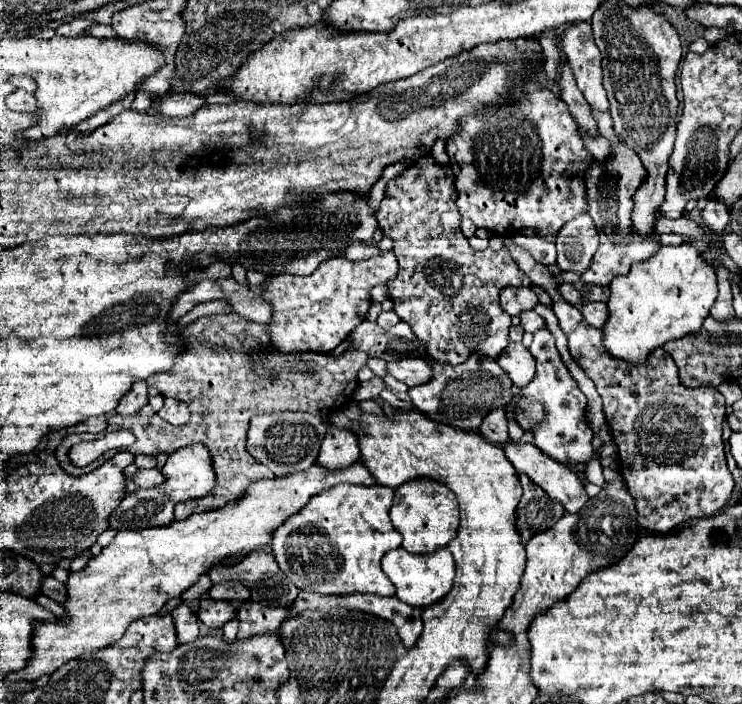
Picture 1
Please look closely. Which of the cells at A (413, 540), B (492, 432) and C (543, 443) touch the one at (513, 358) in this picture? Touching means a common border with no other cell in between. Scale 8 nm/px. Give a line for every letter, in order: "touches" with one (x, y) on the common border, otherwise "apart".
A: apart
B: apart
C: touches (535, 369)

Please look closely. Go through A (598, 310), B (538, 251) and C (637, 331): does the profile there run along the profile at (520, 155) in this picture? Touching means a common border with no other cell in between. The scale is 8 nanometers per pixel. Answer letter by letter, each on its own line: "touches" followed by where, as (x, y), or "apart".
A: apart
B: touches (545, 238)
C: apart

